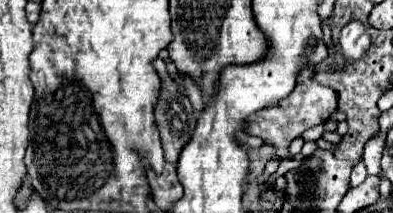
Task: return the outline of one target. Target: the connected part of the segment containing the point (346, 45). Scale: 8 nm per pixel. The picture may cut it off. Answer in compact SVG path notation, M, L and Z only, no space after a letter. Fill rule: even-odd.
M353 20L341 30L339 44L345 60L357 61L359 56L363 56L367 52L367 48L371 46L371 38L369 38L365 26L361 22Z

